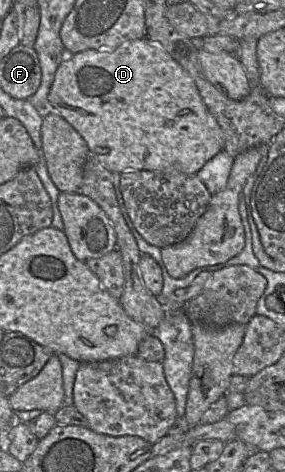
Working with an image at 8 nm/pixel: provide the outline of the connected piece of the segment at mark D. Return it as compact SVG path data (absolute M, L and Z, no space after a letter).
M147 38L126 41L111 49L84 50L75 54L68 54L56 71L48 94L48 110L54 111L64 118L84 139L90 155L95 157L111 173L121 174L129 170L160 171L173 169L185 174L196 174L208 160L223 151L224 148L221 128L204 104L194 80L169 53Z

